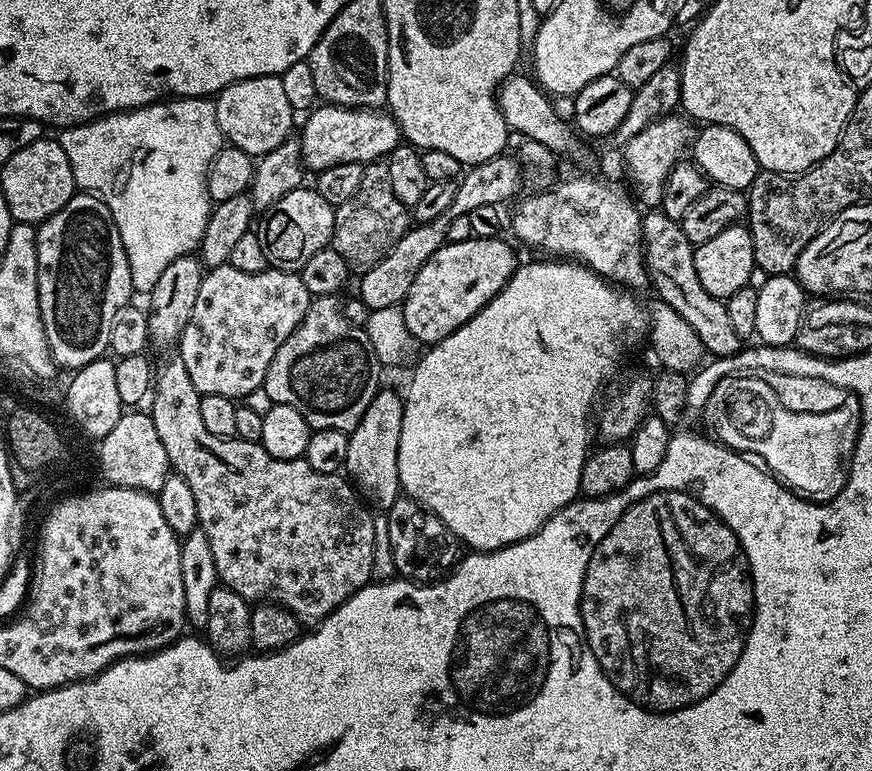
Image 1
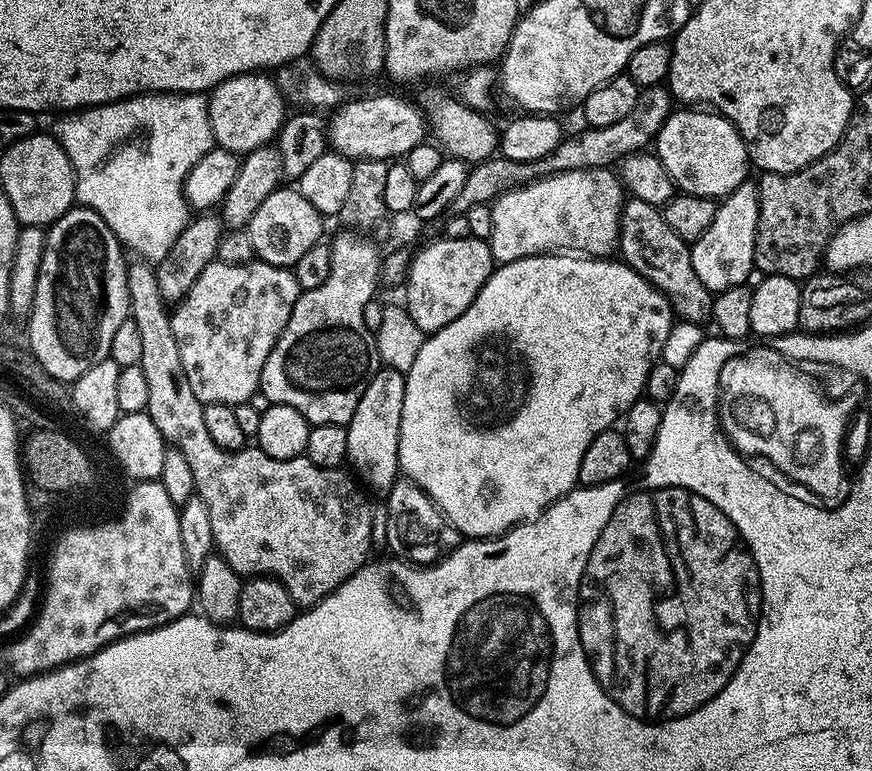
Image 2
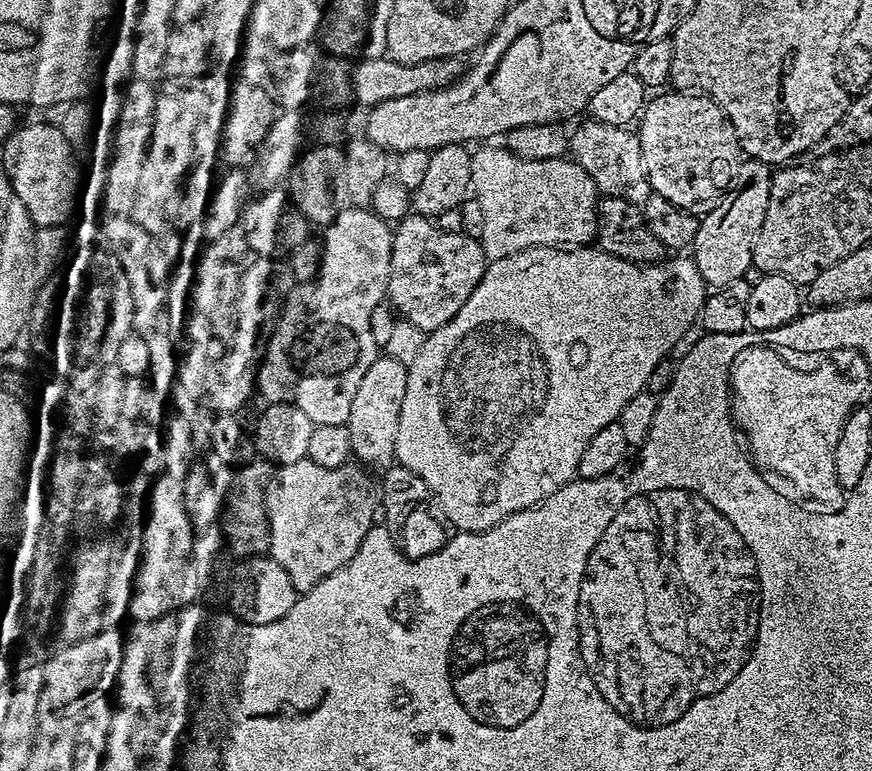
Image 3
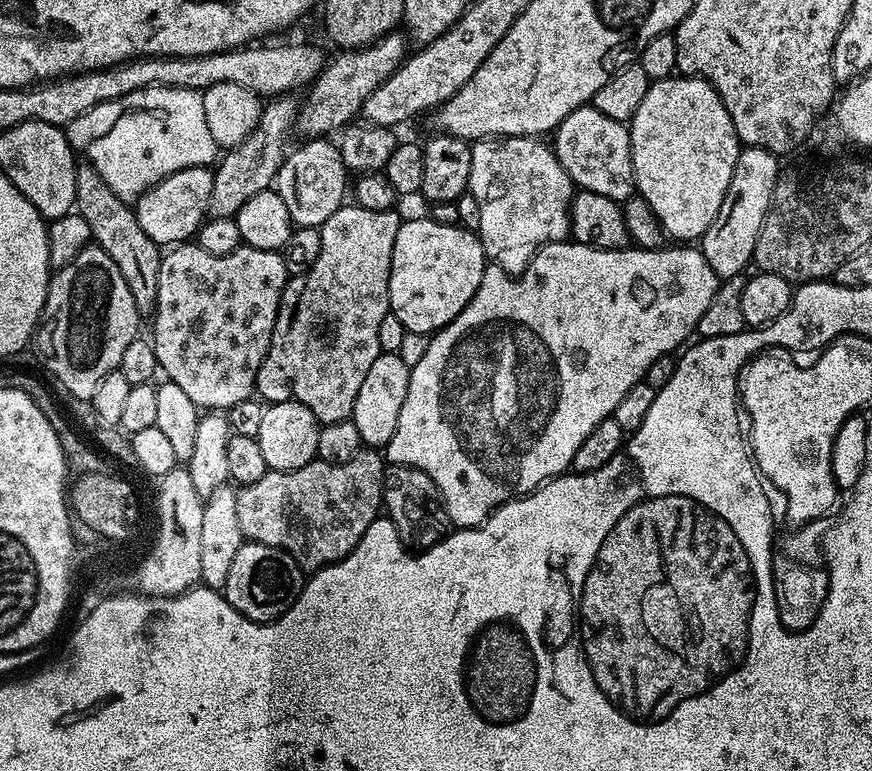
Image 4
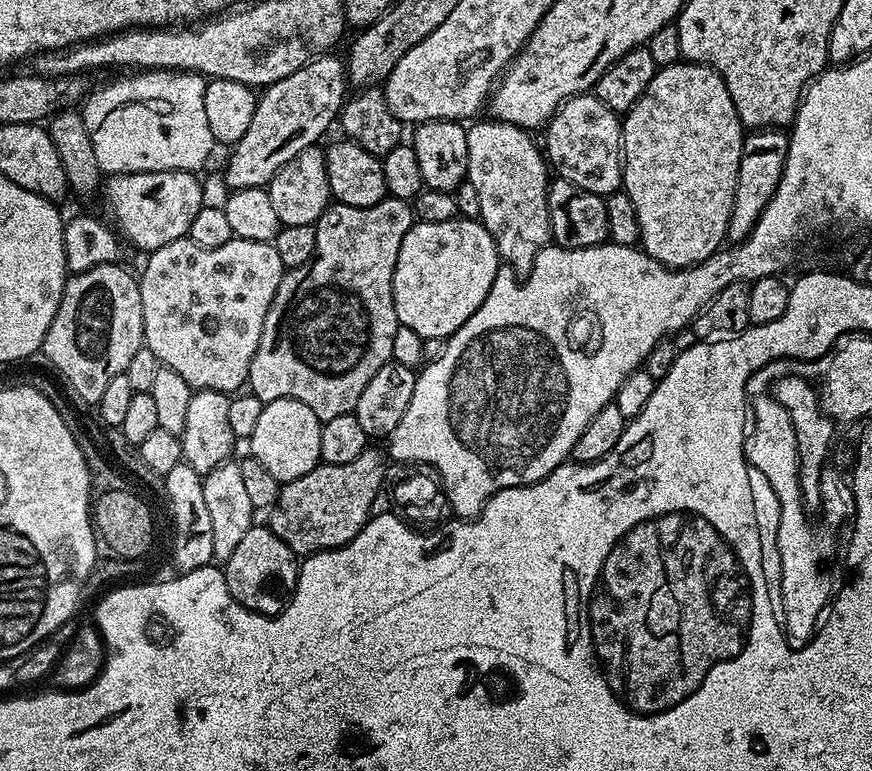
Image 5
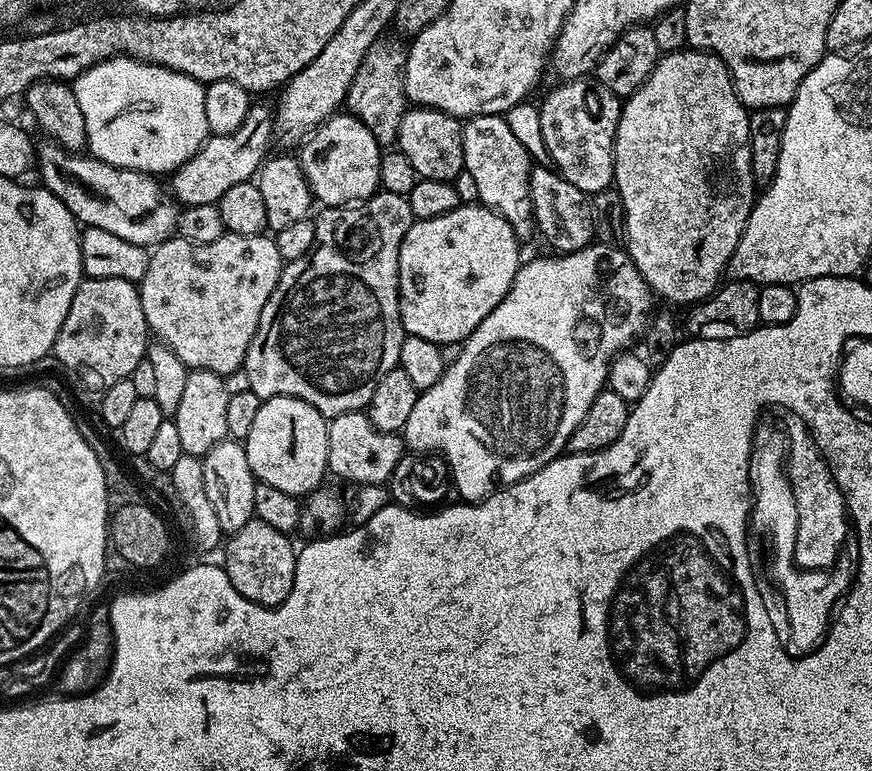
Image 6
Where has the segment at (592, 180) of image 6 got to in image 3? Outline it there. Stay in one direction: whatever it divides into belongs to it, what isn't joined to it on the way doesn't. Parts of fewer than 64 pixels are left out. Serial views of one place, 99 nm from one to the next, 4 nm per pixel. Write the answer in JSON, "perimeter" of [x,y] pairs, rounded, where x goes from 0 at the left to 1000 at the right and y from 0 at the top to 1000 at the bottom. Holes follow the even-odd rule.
{"perimeter":[[[670,153],[661,167],[655,167],[654,202],[681,231],[681,241],[689,256],[703,254],[737,267],[750,252],[741,226],[733,175],[724,165],[695,163],[695,158]]]}

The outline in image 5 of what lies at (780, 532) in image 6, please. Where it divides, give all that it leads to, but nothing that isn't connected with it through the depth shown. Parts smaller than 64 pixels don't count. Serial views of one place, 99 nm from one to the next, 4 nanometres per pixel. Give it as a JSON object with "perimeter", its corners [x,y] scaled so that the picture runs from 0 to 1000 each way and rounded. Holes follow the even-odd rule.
{"perimeter":[[[876,511],[868,519],[866,515],[861,520],[860,559],[853,572],[853,590],[857,591],[859,603],[868,613],[872,611],[876,616],[876,623],[885,632],[890,654],[894,658],[894,676],[890,680],[890,711],[894,715],[892,783],[897,790],[897,815],[907,839],[922,840],[936,824],[938,811],[955,777],[956,764],[960,761],[959,726],[954,722],[953,703],[936,700],[935,687],[927,685],[929,664],[922,655],[916,628],[916,594],[911,553],[904,533],[883,511]]]}

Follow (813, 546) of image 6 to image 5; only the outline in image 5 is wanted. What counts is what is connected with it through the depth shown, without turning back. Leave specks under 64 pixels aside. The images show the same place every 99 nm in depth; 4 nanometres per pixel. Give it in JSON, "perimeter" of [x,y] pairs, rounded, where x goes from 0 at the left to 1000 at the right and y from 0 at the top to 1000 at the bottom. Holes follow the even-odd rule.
{"perimeter":[[[894,488],[886,495],[883,512],[906,537],[911,553],[913,582],[916,594],[916,628],[922,655],[933,664],[944,655],[942,646],[942,616],[947,611],[947,597],[956,565],[958,546],[940,525],[940,510],[927,493],[917,488]]]}

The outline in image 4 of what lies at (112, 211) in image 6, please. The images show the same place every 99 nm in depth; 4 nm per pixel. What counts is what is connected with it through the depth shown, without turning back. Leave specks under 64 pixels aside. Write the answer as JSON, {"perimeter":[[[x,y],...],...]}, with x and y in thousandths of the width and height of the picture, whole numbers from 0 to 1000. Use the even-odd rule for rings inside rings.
{"perimeter":[[[239,215],[210,218],[181,236],[170,249],[164,249],[155,261],[154,274],[158,293],[172,304],[178,316],[201,319],[219,313],[229,300],[229,292],[239,280],[239,263],[243,245],[244,219]]]}

